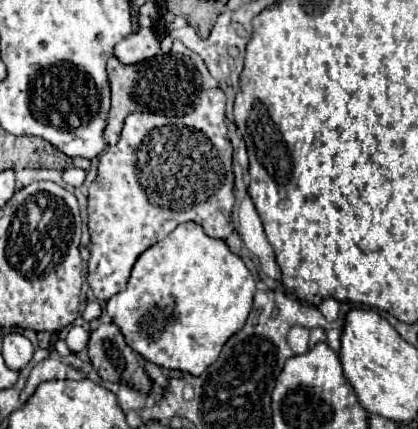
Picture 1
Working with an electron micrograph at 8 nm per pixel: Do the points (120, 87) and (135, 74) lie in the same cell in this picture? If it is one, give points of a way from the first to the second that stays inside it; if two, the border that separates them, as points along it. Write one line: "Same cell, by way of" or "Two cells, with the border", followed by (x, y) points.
Same cell, by way of (124, 77)

